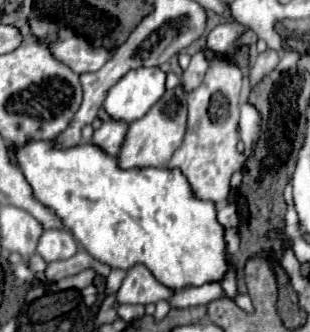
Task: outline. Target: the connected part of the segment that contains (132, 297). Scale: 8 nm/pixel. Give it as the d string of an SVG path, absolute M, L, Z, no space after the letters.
M135 264L127 270L127 276L117 290L117 302L119 304L151 304L159 300L169 300L175 294L175 290L163 286L155 280L155 276L143 266Z

